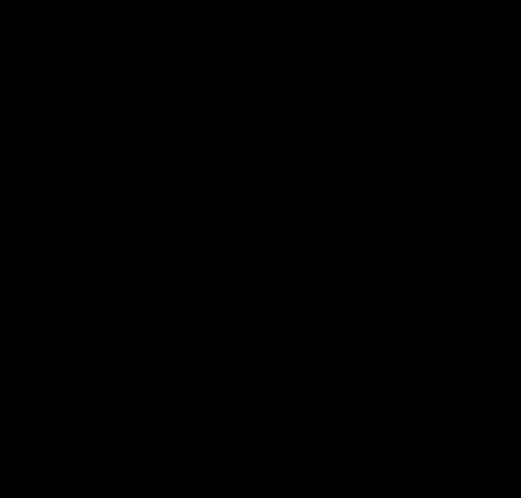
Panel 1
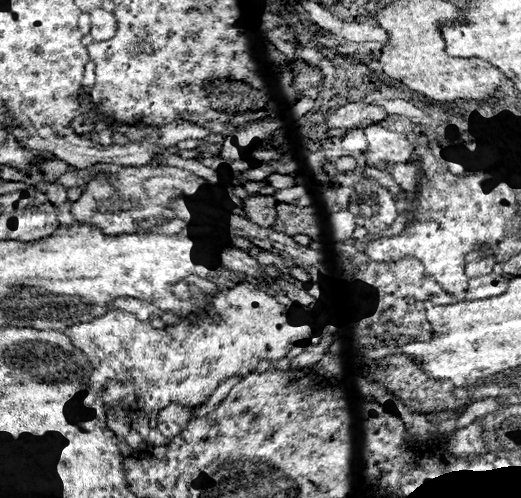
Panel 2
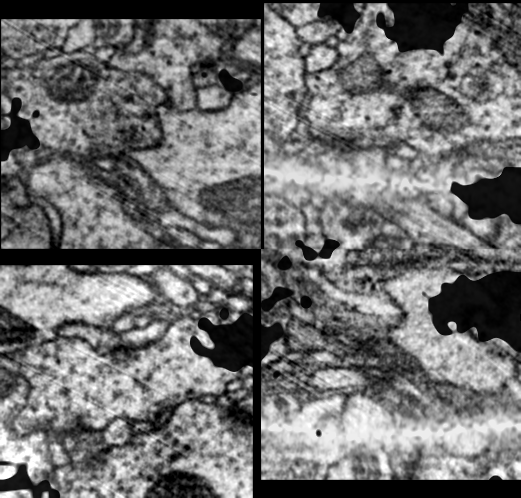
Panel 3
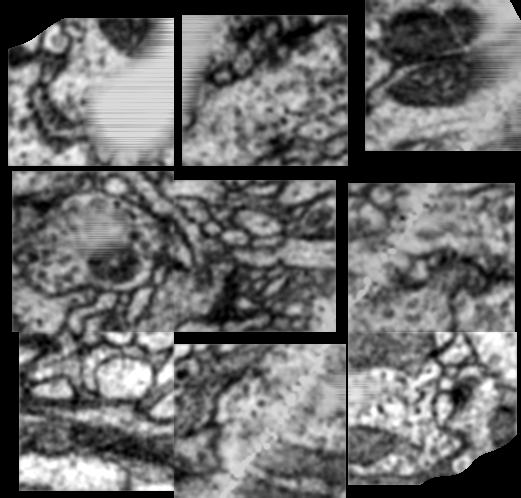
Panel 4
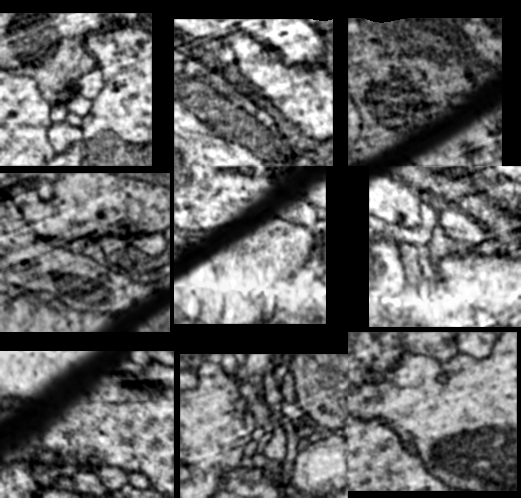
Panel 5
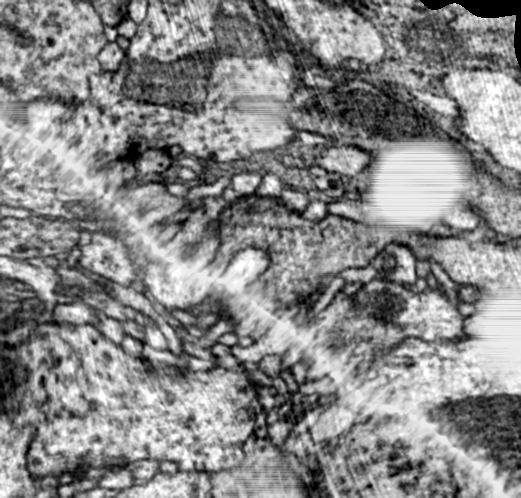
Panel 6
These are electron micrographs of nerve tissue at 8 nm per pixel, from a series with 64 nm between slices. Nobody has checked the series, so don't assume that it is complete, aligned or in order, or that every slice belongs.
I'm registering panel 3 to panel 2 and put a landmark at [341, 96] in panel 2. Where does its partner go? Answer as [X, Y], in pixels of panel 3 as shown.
[336, 359]

